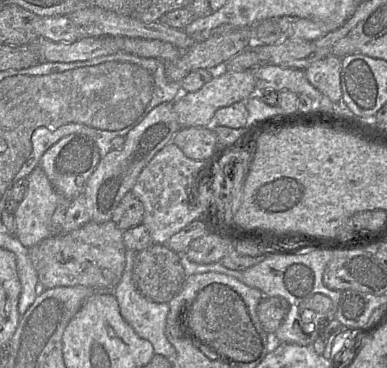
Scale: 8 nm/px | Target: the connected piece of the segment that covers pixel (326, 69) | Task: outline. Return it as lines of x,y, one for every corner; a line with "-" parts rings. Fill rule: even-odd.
327,56
305,69
308,81
333,102
342,100
341,59
337,56

